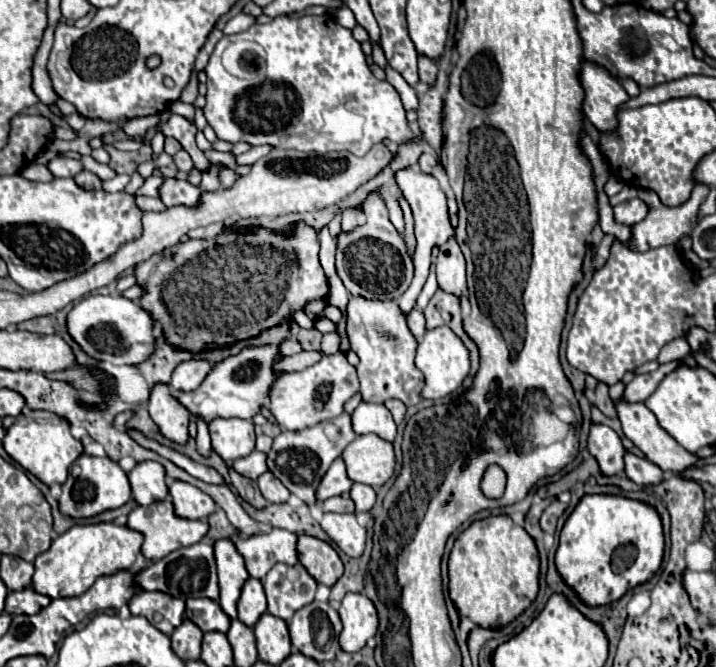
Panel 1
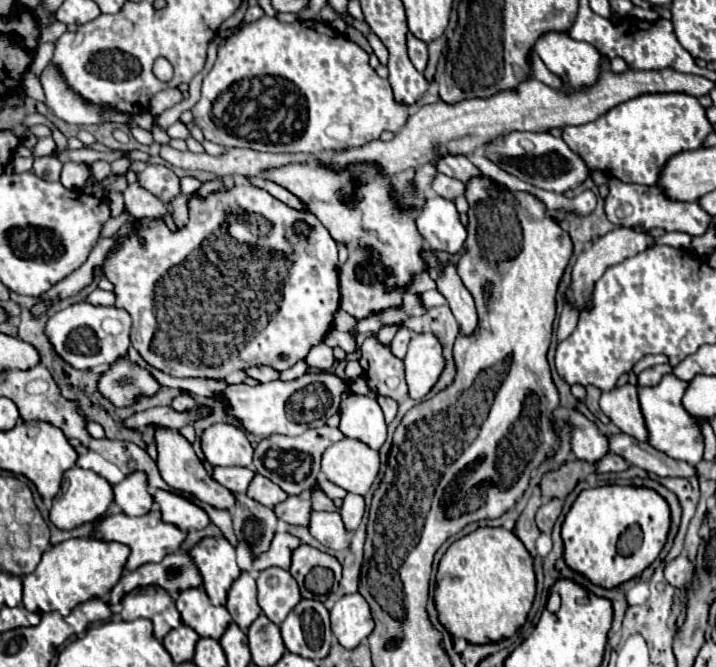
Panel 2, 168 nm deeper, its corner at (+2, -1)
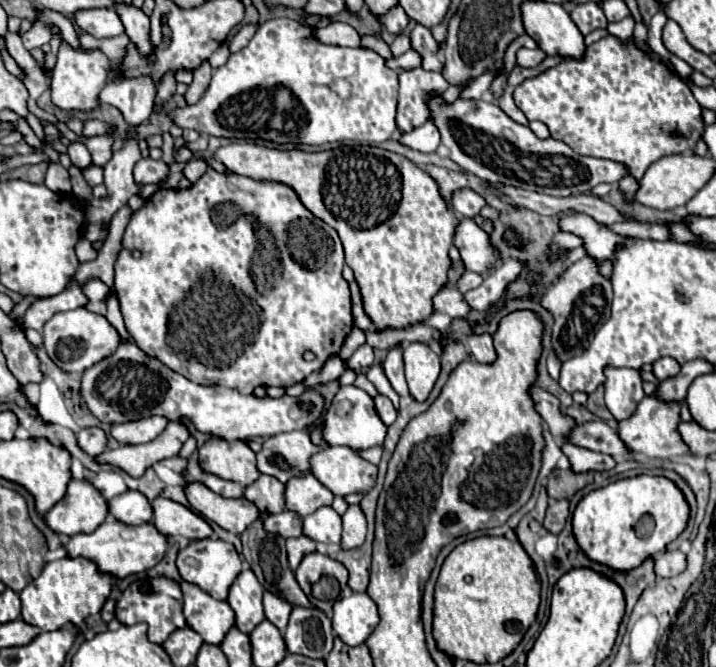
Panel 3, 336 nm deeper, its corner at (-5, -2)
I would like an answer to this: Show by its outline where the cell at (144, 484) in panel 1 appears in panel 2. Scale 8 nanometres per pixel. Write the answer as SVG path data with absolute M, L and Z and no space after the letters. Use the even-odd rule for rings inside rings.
M134 472L126 476L120 484L112 488L112 492L114 492L114 504L118 504L126 516L144 516L154 506L154 498L148 492L144 472Z

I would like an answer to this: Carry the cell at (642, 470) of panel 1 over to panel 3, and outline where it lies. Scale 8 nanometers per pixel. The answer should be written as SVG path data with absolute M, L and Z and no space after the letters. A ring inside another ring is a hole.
M561 443L563 453L571 461L571 469L577 473L583 471L609 471L615 467L615 459L605 453L595 453L591 449L583 449L571 443Z

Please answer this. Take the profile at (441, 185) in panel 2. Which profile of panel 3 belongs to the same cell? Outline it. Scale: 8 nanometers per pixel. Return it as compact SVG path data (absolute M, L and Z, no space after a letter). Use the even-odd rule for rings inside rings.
M455 189L451 195L451 207L465 217L475 217L479 209L485 205L485 199L473 189Z

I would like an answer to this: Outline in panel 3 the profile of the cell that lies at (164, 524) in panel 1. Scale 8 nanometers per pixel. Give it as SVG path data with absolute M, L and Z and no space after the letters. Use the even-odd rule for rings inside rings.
M107 519L101 523L93 533L79 533L67 539L67 555L71 557L87 557L97 563L99 571L115 575L115 577L129 577L141 571L147 571L155 567L169 549L169 537L159 533L155 523L143 523L143 525L127 525L117 519Z

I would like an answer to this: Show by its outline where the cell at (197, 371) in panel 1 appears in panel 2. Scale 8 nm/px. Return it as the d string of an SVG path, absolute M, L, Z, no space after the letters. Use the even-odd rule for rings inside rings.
M182 394L182 396L174 398L172 408L174 408L176 412L186 412L186 410L192 410L192 408L194 408L194 400L192 400L188 394Z

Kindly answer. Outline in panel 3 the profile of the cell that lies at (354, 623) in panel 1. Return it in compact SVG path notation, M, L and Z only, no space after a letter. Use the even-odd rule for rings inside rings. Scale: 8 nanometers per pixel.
M353 593L343 597L333 607L333 631L343 643L355 647L369 639L379 625L377 605L367 593Z

